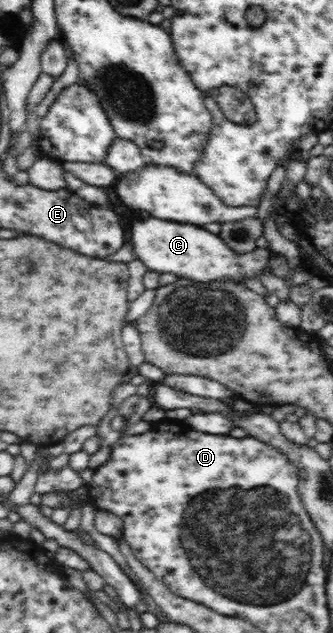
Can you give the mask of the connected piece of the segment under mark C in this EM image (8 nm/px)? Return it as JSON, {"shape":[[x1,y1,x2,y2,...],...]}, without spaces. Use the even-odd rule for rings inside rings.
{"shape":[[144,219,132,223,131,239,133,252,149,270,157,273,173,273,177,278,186,278,202,284,234,282,244,285,245,280,259,277,268,267,269,248,256,247,250,253,233,252,218,234,206,231,202,226,182,225,174,221]]}

